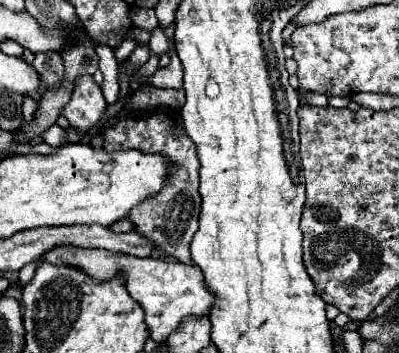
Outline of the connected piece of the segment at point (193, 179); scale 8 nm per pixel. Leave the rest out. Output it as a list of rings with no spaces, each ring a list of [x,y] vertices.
[[[167,106],[151,108],[149,114],[135,110],[133,114],[119,116],[107,124],[101,130],[101,136],[105,150],[143,150],[143,154],[163,154],[163,158],[171,162],[171,178],[167,178],[167,186],[163,186],[155,198],[147,198],[147,202],[135,206],[135,210],[129,214],[129,220],[135,224],[137,234],[145,236],[167,256],[173,256],[181,264],[193,264],[189,258],[189,244],[197,232],[197,220],[201,212],[201,196],[197,188],[199,166],[195,144],[183,128],[179,110]]]

